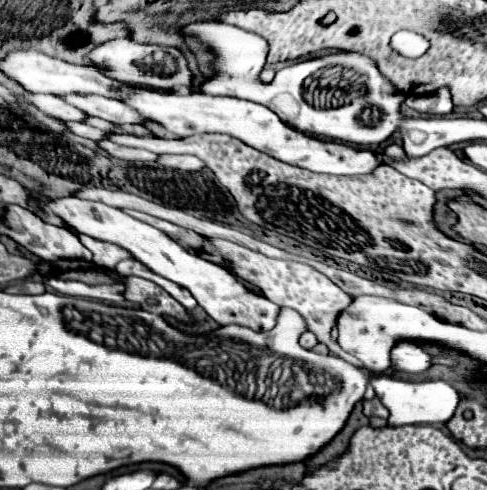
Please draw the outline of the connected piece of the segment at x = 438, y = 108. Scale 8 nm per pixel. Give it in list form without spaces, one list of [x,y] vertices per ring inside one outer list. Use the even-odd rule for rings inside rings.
[[[441,88],[435,94],[425,94],[425,96],[417,96],[417,98],[407,98],[405,104],[417,112],[423,114],[431,114],[431,116],[445,116],[453,112],[453,102],[451,102],[451,94],[447,88]]]

